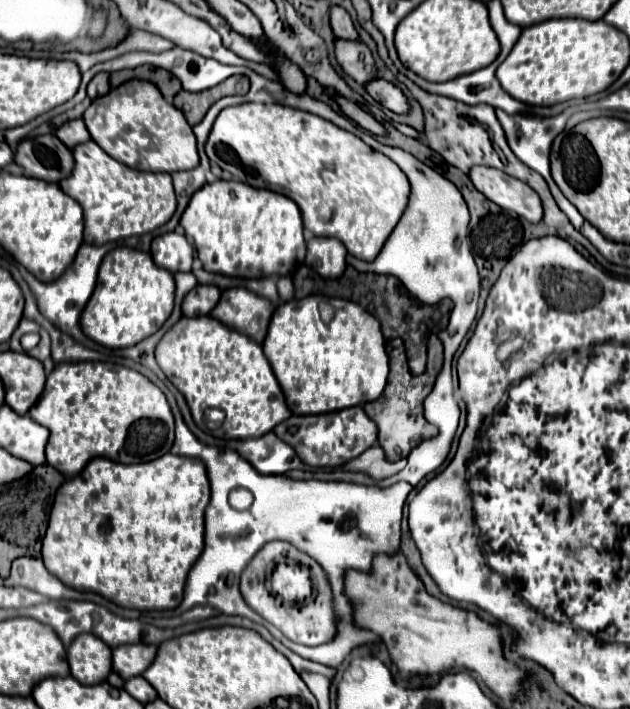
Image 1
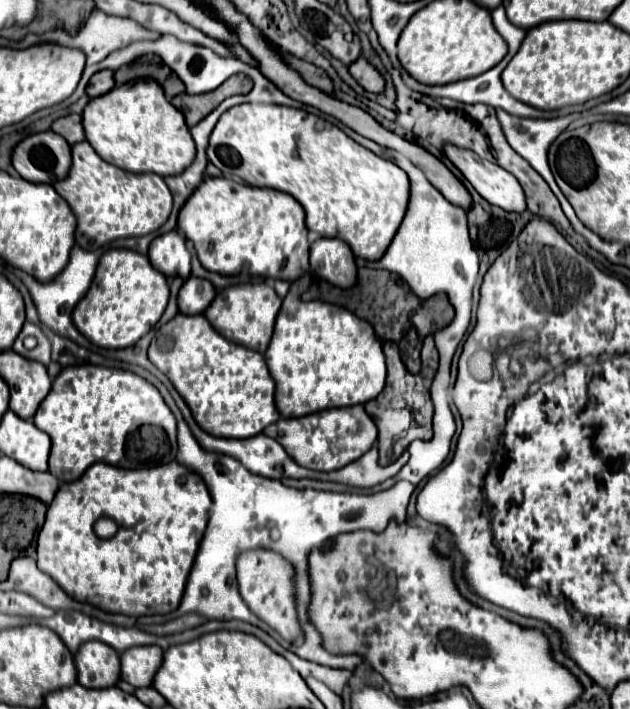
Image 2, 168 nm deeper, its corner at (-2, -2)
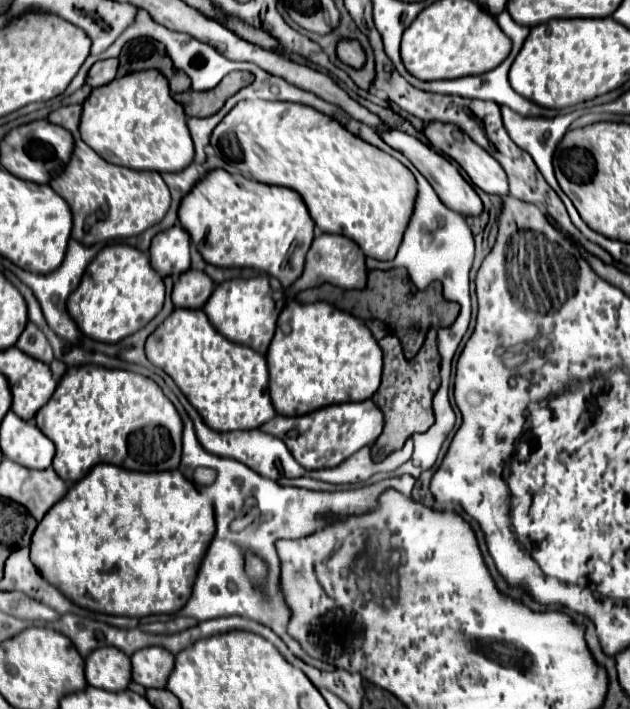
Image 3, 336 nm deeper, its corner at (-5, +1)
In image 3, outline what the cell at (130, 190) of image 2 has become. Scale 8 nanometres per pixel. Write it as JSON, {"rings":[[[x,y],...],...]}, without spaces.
{"rings":[[[81,138],[75,140],[73,156],[63,174],[49,186],[53,186],[53,190],[69,204],[73,212],[71,238],[85,246],[137,236],[153,224],[159,224],[171,206],[169,188],[159,172],[135,172],[125,166],[109,164]]]}

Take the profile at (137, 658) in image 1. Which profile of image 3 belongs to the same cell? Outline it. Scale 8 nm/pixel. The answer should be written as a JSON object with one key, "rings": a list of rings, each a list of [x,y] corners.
{"rings":[[[149,646],[137,650],[131,656],[133,680],[145,688],[165,688],[167,676],[173,670],[175,656],[161,646]]]}

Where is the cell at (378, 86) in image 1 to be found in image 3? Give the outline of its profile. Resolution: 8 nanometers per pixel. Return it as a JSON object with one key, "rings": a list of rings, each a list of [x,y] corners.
{"rings":[[[341,40],[337,44],[337,56],[341,62],[353,66],[355,70],[361,70],[365,66],[365,52],[357,40]]]}

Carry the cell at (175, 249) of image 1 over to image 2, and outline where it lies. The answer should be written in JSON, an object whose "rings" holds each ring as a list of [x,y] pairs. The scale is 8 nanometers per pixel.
{"rings":[[[174,229],[170,233],[164,233],[156,237],[150,243],[148,253],[154,269],[160,269],[160,273],[178,275],[182,279],[190,277],[190,251],[186,247],[186,239]]]}

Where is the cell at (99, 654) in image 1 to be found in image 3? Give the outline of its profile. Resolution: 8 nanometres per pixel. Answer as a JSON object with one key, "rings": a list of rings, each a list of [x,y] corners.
{"rings":[[[113,646],[95,648],[85,658],[85,678],[89,686],[109,692],[125,690],[131,682],[131,660]]]}

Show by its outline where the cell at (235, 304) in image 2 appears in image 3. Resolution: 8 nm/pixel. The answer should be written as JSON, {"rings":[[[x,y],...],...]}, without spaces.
{"rings":[[[257,276],[257,278],[235,278],[219,284],[215,288],[215,294],[207,300],[207,306],[203,306],[203,312],[209,316],[211,324],[219,334],[223,334],[227,340],[251,346],[253,350],[265,354],[269,348],[269,342],[275,332],[275,322],[279,312],[285,306],[285,294],[275,292],[269,286],[269,276]]]}

